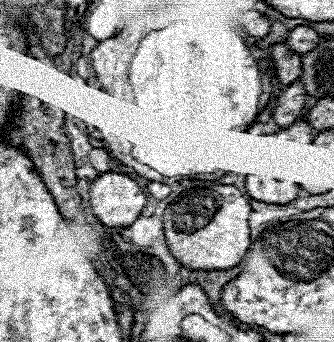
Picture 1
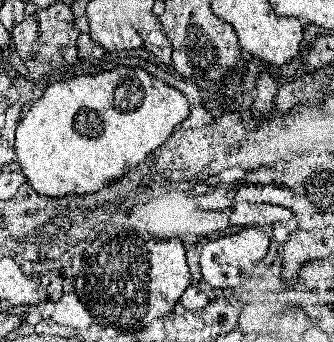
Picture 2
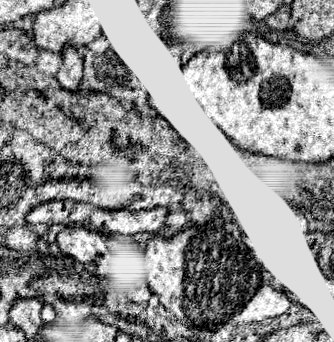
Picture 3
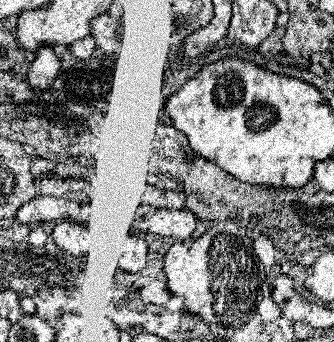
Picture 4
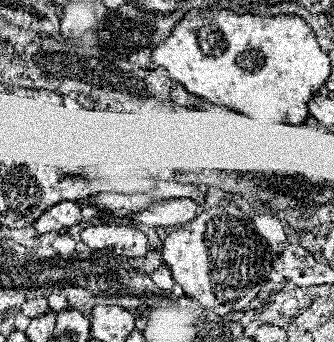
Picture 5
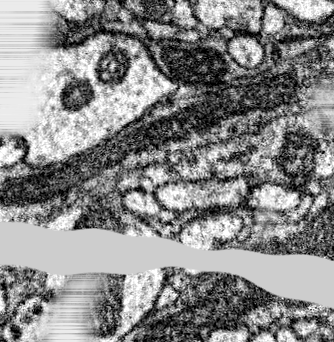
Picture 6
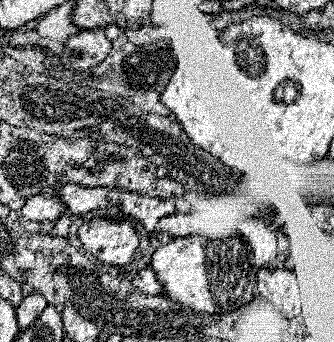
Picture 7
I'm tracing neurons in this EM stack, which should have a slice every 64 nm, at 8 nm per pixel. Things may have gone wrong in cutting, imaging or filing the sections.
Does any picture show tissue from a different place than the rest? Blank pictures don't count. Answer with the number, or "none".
1

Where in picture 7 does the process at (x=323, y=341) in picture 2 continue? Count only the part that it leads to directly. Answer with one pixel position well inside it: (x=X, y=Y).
(x=32, y=306)

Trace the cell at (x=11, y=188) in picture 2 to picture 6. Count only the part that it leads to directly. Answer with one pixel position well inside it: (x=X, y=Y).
(x=12, y=152)

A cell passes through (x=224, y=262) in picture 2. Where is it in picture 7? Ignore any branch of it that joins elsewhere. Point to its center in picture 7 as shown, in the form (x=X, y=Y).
(x=113, y=240)

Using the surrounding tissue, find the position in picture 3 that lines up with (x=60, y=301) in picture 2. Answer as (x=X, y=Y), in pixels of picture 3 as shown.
(x=277, y=293)

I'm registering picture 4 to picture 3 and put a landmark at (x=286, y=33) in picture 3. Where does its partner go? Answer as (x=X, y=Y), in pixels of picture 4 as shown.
(x=275, y=61)

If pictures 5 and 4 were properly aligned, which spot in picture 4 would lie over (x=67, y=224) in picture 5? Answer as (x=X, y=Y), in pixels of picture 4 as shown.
(x=41, y=218)

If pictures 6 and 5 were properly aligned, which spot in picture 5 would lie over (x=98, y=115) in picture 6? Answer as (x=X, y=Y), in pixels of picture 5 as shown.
(x=229, y=81)

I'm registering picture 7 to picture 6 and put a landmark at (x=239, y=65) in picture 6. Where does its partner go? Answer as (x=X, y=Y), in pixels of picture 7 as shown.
(x=99, y=70)

